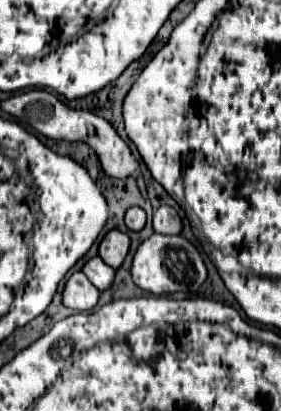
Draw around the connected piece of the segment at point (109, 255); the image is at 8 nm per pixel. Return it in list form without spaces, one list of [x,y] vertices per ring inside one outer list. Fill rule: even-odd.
[[[112,229],[104,235],[104,239],[98,245],[98,255],[106,265],[112,269],[118,269],[130,249],[130,237],[118,229]]]

